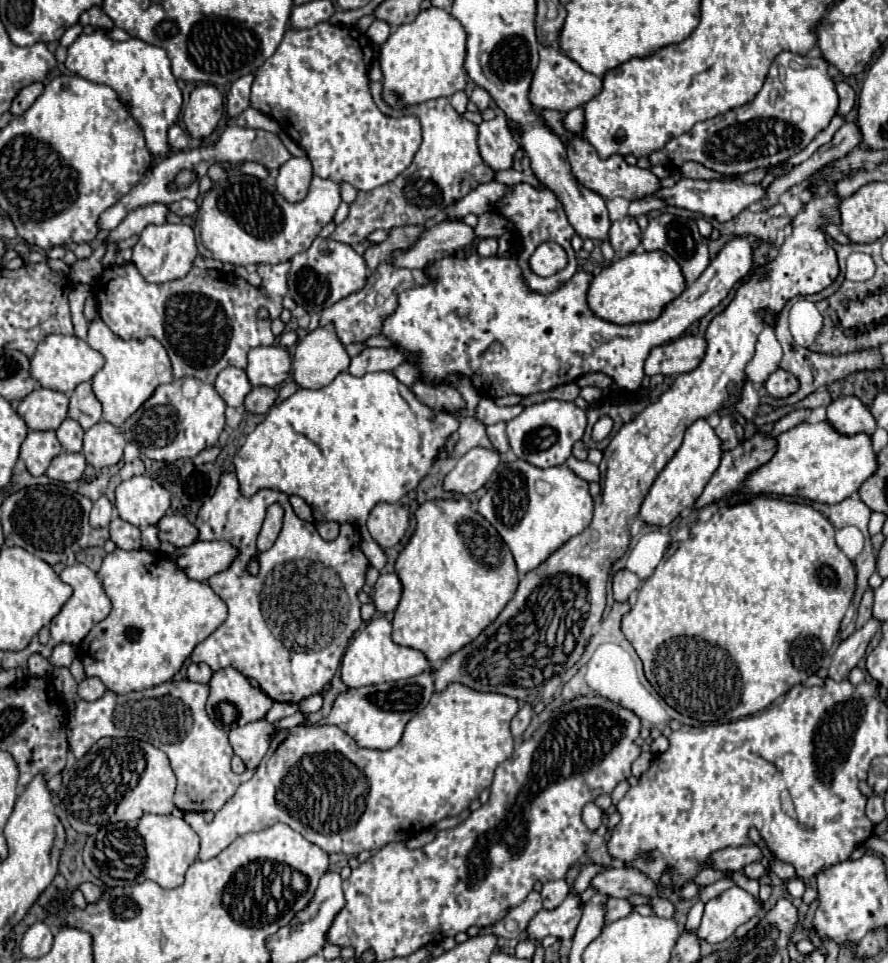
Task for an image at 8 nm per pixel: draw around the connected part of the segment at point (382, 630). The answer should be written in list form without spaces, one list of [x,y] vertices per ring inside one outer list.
[[[385,617],[371,619],[363,631],[359,631],[343,655],[341,679],[347,687],[363,687],[385,681],[399,681],[415,677],[423,671],[431,671],[431,663],[423,653],[417,653],[411,647],[401,647],[391,641],[391,623]]]

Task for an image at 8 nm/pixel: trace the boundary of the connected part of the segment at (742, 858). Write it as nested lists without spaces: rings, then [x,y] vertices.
[[[757,845],[727,847],[725,851],[717,851],[717,855],[713,855],[711,867],[721,871],[741,871],[745,865],[759,859],[761,859],[761,849]]]

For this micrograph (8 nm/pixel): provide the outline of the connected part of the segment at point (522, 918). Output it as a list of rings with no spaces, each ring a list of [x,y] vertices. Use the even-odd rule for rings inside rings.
[[[531,891],[525,901],[517,907],[513,907],[507,917],[503,921],[499,921],[493,927],[485,927],[481,933],[495,933],[497,937],[513,937],[513,935],[523,935],[529,921],[533,919],[533,915],[537,915],[541,911],[541,895],[537,891]]]

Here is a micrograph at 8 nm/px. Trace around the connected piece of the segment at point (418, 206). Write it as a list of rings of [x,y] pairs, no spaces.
[[[369,83],[369,91],[373,95],[373,101],[377,105],[383,105],[383,113],[389,117],[403,117],[403,115],[417,115],[423,131],[423,141],[417,149],[417,155],[413,157],[413,163],[409,169],[405,169],[393,183],[385,183],[373,191],[357,191],[357,199],[349,205],[347,219],[337,225],[333,231],[333,239],[355,245],[365,243],[367,235],[375,229],[389,231],[393,227],[403,225],[423,225],[427,219],[439,217],[445,207],[463,195],[467,195],[477,183],[493,181],[495,171],[487,167],[479,155],[477,149],[477,125],[467,121],[463,115],[459,115],[449,99],[431,99],[419,105],[413,105],[411,109],[393,111],[387,107],[381,99],[381,83]]]

